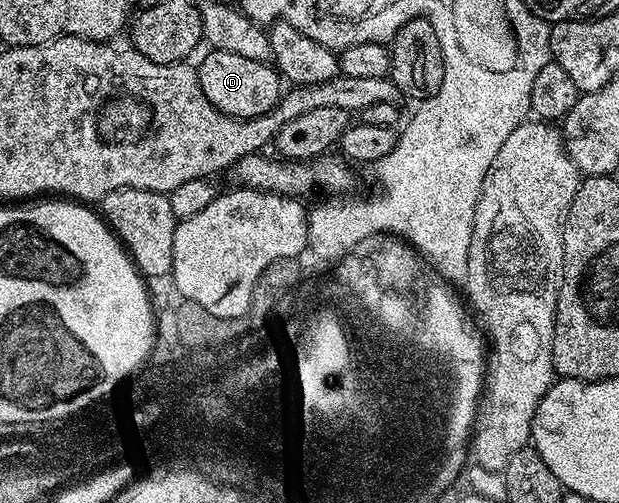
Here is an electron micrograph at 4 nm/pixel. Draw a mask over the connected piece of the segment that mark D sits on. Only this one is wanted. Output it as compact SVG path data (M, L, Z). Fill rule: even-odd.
M209 51L209 56L198 64L202 94L220 112L236 116L239 120L249 120L266 114L280 101L282 95L282 77L271 63L242 58L239 54Z

